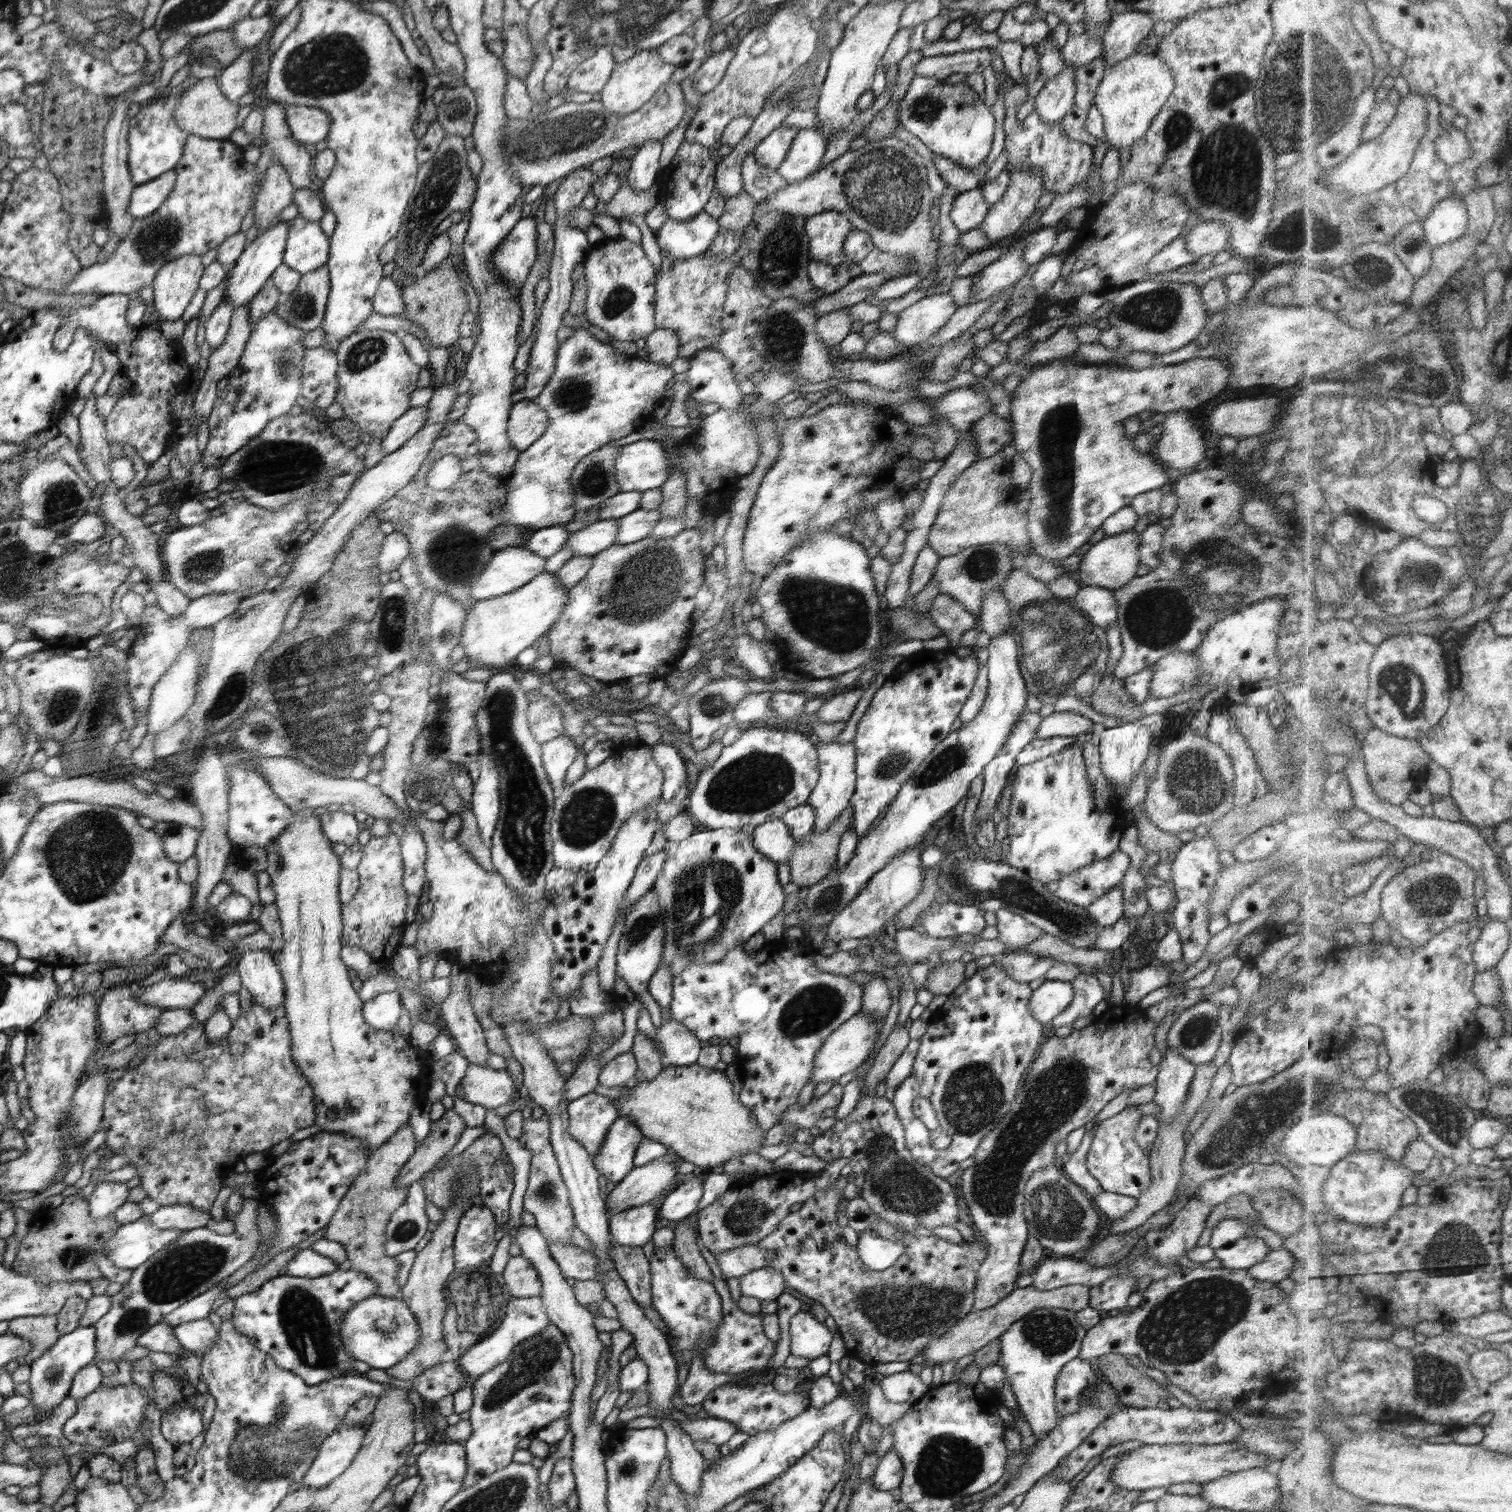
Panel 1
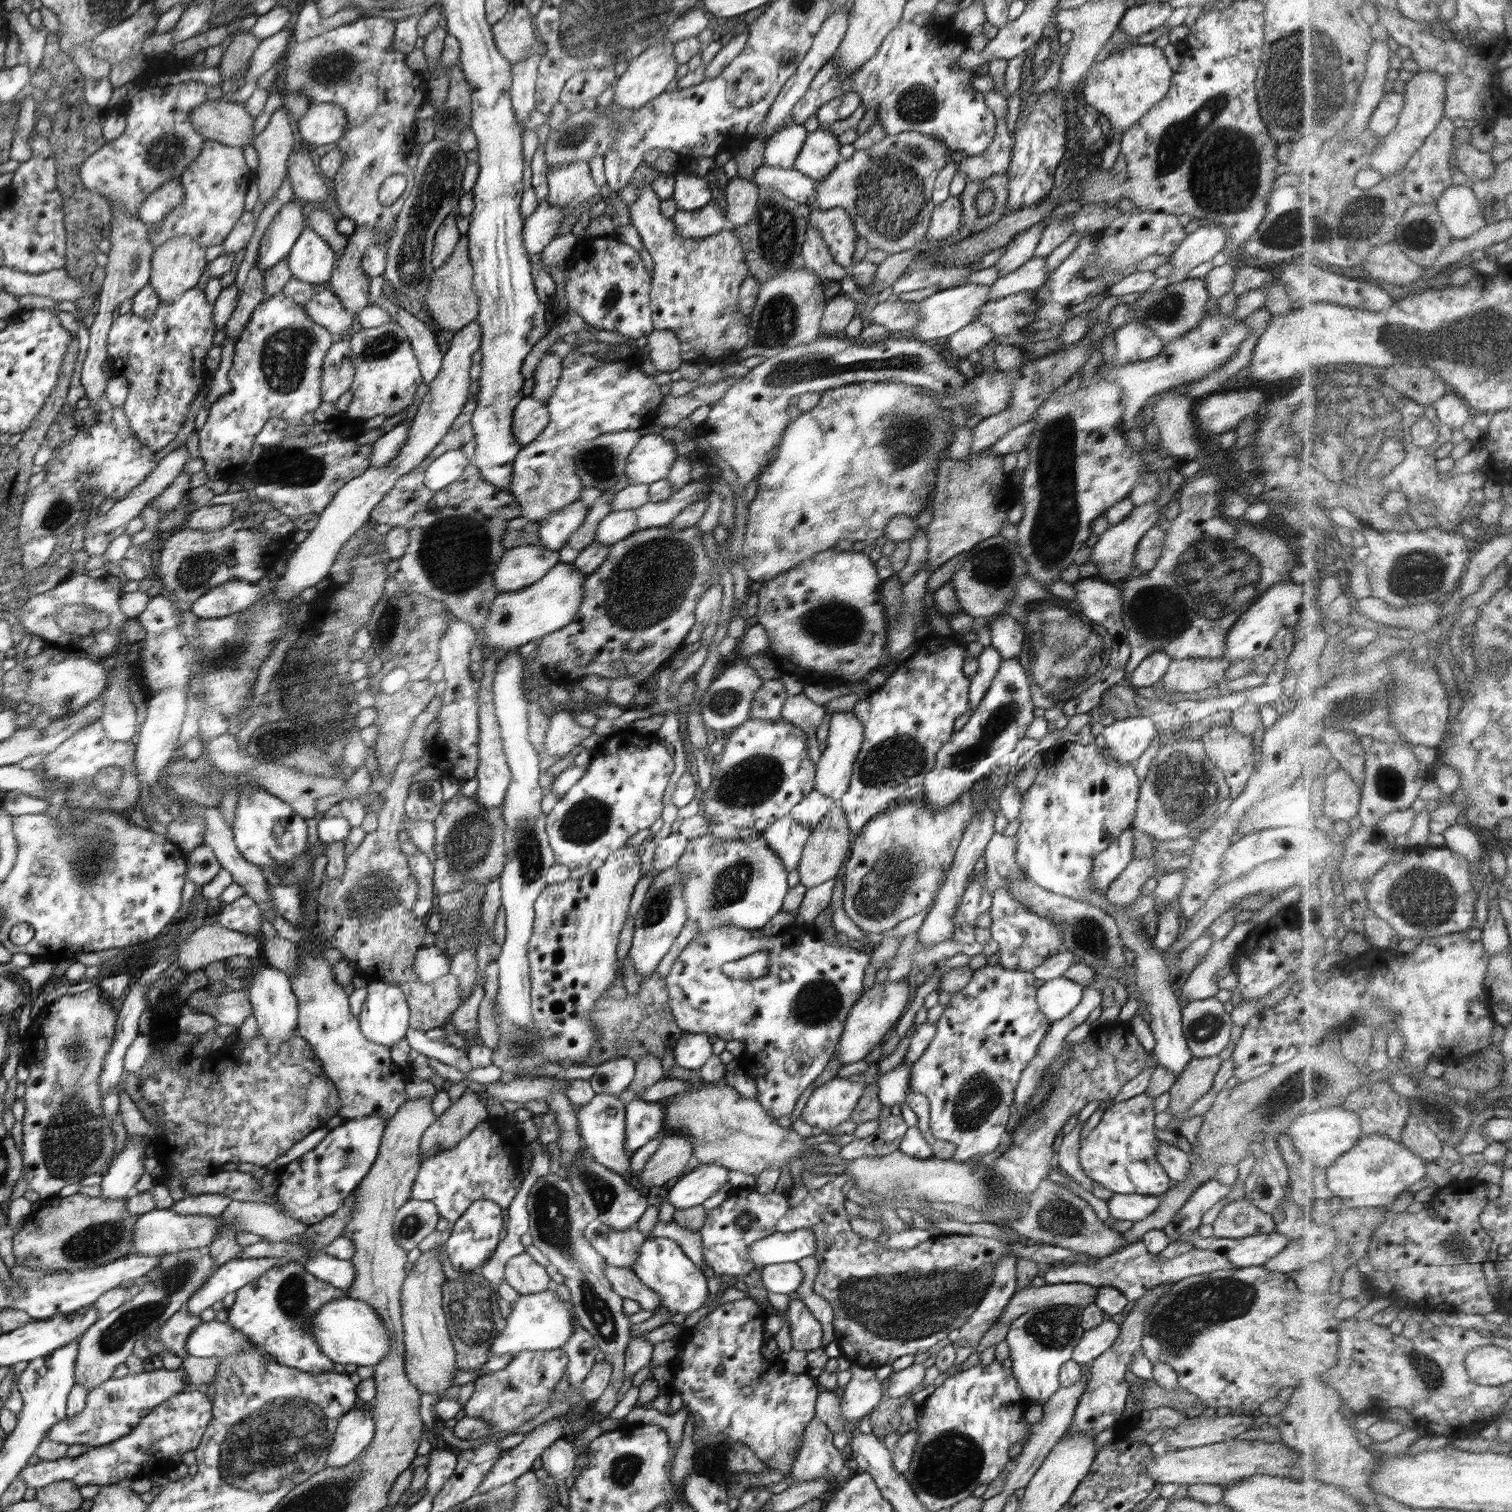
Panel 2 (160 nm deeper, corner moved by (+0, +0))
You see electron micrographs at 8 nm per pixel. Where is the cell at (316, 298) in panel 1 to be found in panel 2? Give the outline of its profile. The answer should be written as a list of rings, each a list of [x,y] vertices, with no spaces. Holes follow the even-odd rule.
[[[318,284],[315,287],[317,288],[313,292],[315,295],[302,306],[317,323],[320,323],[320,326],[331,331],[335,341],[339,341],[346,337],[347,332],[352,328],[355,314],[347,309],[347,306],[344,306],[332,291],[328,291],[324,284]]]

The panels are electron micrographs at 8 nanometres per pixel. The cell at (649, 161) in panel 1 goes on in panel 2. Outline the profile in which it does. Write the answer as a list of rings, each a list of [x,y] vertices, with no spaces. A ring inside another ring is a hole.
[[[650,182],[636,188],[638,197],[628,204],[631,224],[638,230],[643,246],[648,250],[654,262],[654,277],[649,292],[652,309],[653,327],[656,330],[672,331],[681,342],[684,361],[698,360],[698,355],[706,354],[708,358],[722,359],[735,354],[747,346],[749,341],[750,317],[741,313],[739,290],[744,279],[749,275],[745,252],[741,238],[731,228],[708,235],[706,238],[685,239],[678,231],[675,222],[661,213],[659,200]]]

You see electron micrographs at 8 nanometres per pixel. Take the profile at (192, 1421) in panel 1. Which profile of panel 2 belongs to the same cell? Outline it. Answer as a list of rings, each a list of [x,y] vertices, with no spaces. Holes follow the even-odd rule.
[[[187,1389],[156,1406],[132,1430],[132,1434],[104,1446],[89,1447],[86,1453],[77,1457],[62,1457],[55,1461],[40,1460],[35,1465],[29,1464],[19,1477],[24,1480],[27,1488],[36,1490],[60,1481],[72,1481],[78,1488],[84,1485],[99,1485],[104,1488],[124,1479],[150,1479],[156,1475],[164,1477],[170,1470],[170,1460],[178,1464],[184,1452],[198,1449],[198,1444],[203,1442],[214,1414],[212,1404],[209,1389]]]

